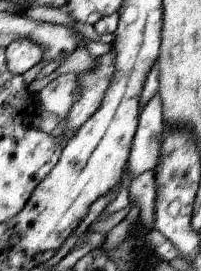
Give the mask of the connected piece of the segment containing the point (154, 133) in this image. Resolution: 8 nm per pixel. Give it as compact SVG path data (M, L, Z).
M157 92L139 115L139 125L128 162L128 174L133 177L132 179L158 167L162 157L160 145L162 145L162 129L164 129L163 119L162 101Z

